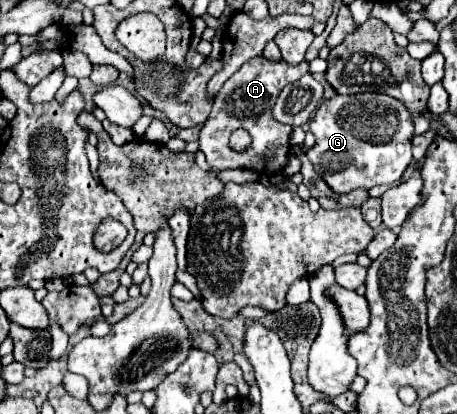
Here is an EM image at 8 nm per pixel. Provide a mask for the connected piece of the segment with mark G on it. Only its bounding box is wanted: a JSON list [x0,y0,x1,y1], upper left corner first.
[306,93,414,193]

